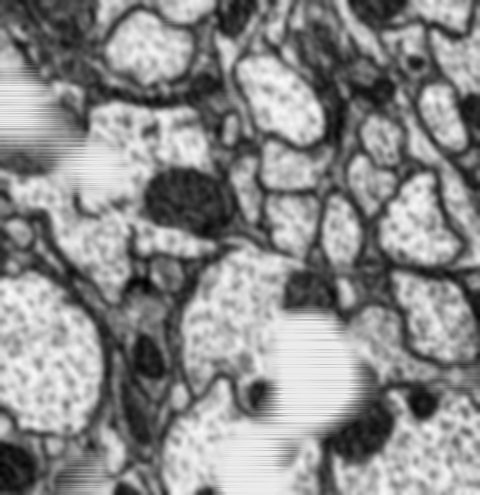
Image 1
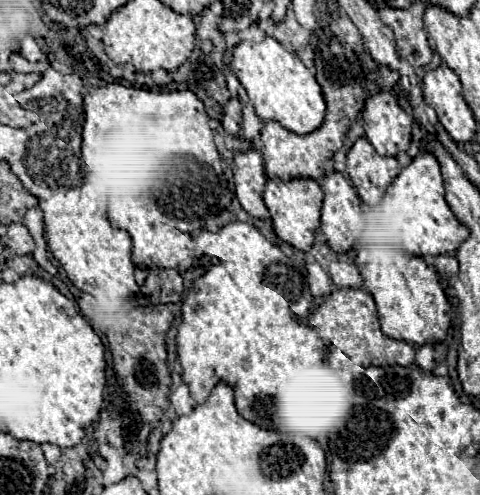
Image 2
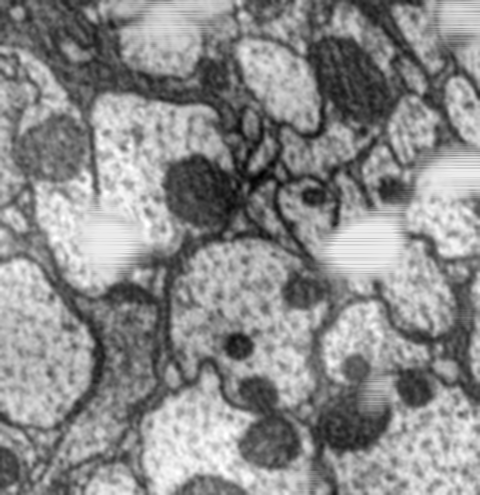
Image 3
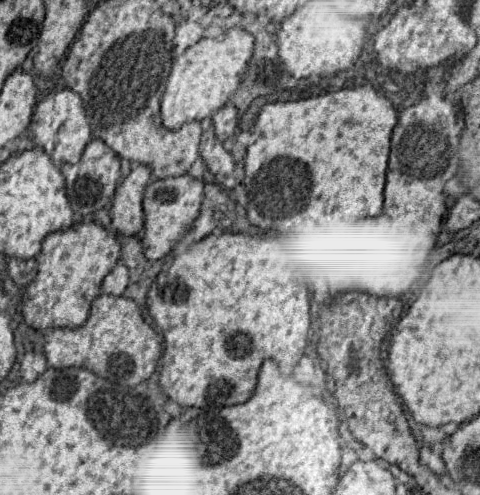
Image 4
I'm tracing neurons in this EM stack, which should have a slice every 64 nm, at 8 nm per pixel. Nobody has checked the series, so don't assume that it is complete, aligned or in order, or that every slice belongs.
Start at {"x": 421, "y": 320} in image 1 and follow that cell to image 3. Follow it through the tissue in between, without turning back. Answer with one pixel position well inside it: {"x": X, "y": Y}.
{"x": 421, "y": 301}

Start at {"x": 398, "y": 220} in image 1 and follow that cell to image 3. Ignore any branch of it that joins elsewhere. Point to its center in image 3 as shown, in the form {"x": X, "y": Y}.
{"x": 441, "y": 209}

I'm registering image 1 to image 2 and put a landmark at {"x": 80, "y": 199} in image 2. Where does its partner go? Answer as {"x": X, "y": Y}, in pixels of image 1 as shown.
{"x": 51, "y": 186}

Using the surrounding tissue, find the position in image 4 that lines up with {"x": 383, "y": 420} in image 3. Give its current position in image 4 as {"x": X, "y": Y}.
{"x": 96, "y": 420}

